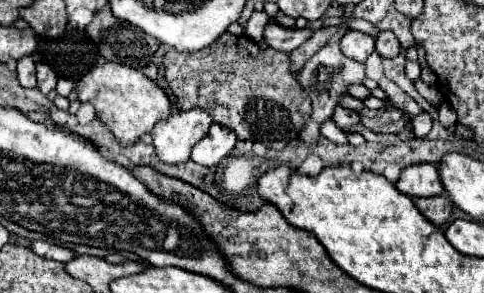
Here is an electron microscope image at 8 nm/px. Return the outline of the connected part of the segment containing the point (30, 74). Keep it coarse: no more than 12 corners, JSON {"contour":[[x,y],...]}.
{"contour":[[32,55],[18,59],[16,73],[22,87],[36,87]]}

